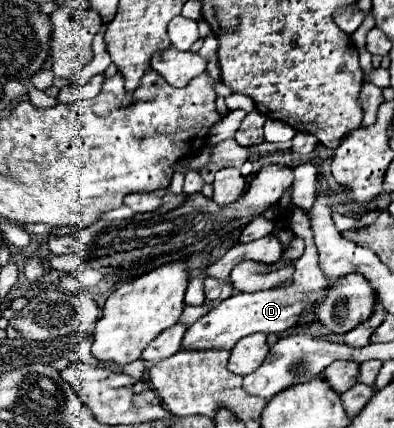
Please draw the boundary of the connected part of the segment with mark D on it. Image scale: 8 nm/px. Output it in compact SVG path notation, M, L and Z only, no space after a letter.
M301 208L291 210L291 220L289 220L291 230L305 240L305 254L295 262L295 272L291 276L291 282L281 284L279 288L269 288L253 294L233 294L231 298L223 300L219 306L209 310L205 316L201 316L193 326L187 328L187 334L183 338L183 348L195 348L195 350L211 350L211 348L225 348L231 350L239 338L245 338L249 334L257 332L283 332L289 328L301 326L301 314L309 310L309 306L317 308L323 300L325 294L331 290L333 280L329 280L317 262L317 246L313 242L313 232L307 214Z

